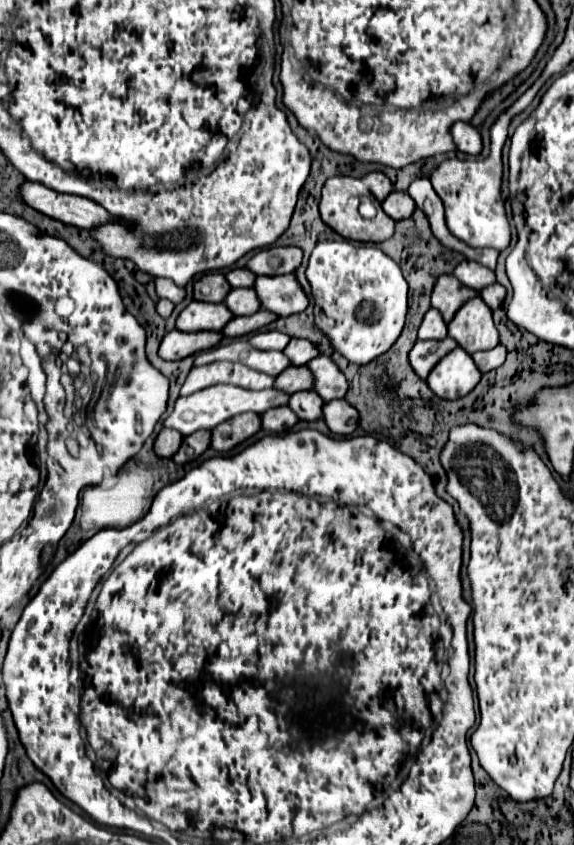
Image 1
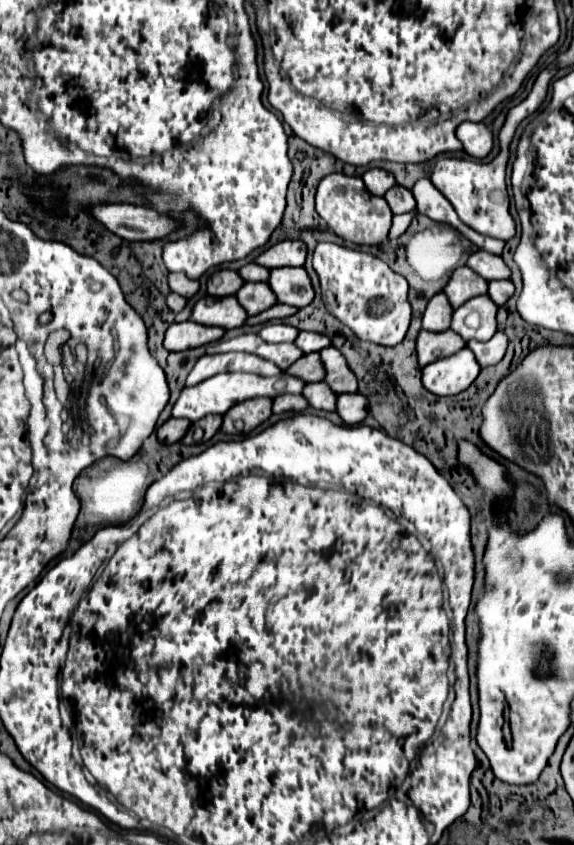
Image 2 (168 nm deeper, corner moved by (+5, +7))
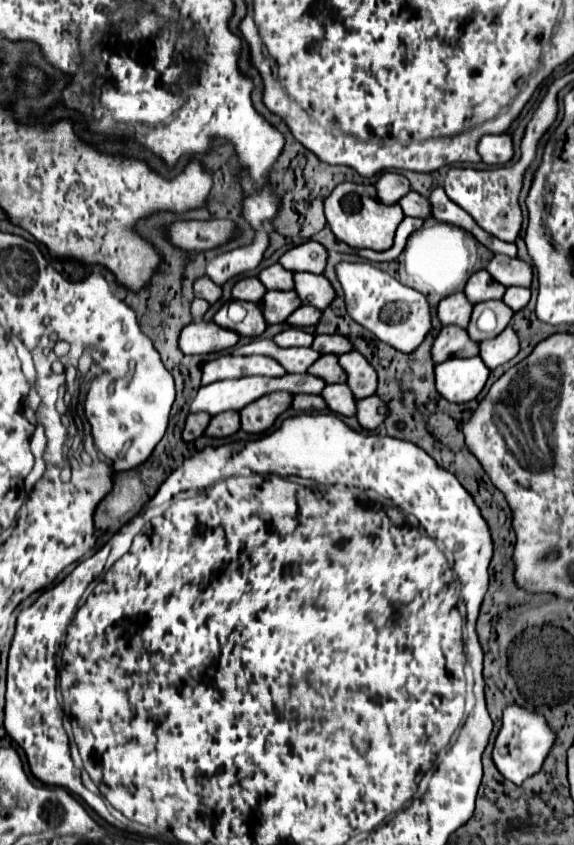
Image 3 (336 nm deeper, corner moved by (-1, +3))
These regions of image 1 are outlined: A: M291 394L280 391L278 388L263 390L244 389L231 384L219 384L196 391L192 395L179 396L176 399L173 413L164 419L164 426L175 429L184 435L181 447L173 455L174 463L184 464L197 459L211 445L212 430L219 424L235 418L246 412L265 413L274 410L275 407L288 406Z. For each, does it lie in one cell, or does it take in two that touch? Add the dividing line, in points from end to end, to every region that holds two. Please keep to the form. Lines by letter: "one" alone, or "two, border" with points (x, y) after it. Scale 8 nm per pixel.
A: two, border (211, 430), (195, 430), (184, 436)

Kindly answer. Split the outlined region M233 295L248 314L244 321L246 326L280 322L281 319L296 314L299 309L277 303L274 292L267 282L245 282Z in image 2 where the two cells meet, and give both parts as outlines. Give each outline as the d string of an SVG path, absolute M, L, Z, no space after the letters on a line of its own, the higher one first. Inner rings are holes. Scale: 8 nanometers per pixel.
M245 282L233 295L248 316L260 314L277 303L274 292L267 282Z
M274 303L274 306L270 306L270 308L264 310L264 312L260 312L260 314L247 316L246 321L244 321L244 325L254 326L255 324L264 325L264 323L280 322L281 319L296 314L296 312L298 312L298 309L299 308L296 308L294 306Z

